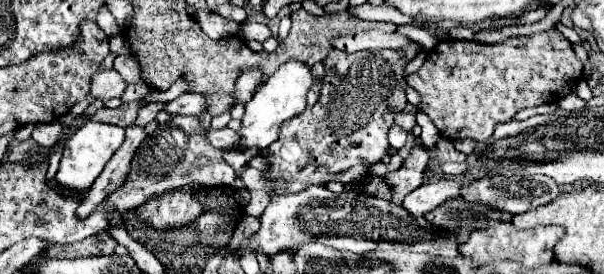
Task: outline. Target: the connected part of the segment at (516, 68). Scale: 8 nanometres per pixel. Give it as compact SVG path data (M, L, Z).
M549 29L529 37L509 37L495 45L445 39L417 73L407 75L407 85L421 95L419 107L443 133L441 137L487 141L499 123L513 119L525 107L557 103L575 89L581 77L583 65L571 41L557 29Z

